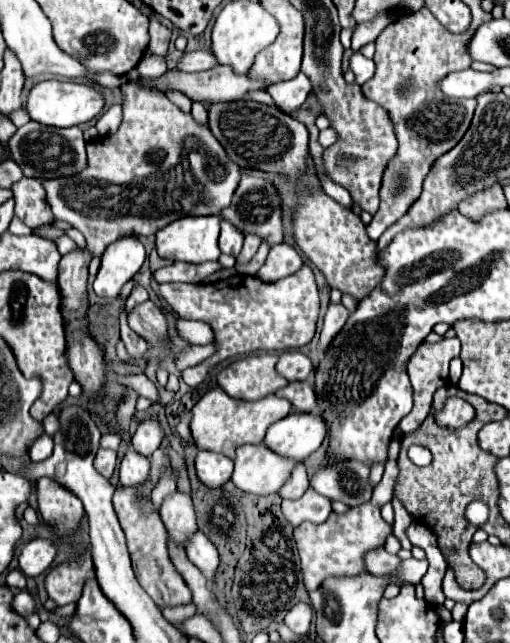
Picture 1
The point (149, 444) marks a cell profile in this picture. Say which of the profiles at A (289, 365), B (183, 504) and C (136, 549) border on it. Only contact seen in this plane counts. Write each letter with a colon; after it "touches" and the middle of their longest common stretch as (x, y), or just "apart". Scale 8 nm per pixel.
A: apart
B: apart
C: touches (156, 449)

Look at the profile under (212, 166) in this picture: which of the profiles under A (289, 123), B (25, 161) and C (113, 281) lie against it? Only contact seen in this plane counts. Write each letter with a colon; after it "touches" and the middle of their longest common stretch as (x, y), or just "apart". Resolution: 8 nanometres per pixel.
A: touches (223, 146)
B: touches (76, 173)
C: touches (116, 239)

